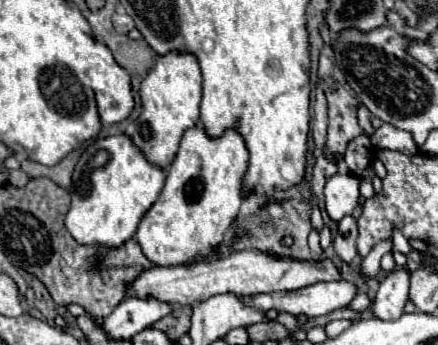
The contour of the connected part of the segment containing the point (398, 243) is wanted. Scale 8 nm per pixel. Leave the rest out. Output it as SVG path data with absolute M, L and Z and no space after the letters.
M393 228L393 236L391 236L391 240L393 240L393 252L397 250L397 252L407 254L407 252L411 250L411 246L409 246L407 238L401 234L401 230L399 230L399 228Z

